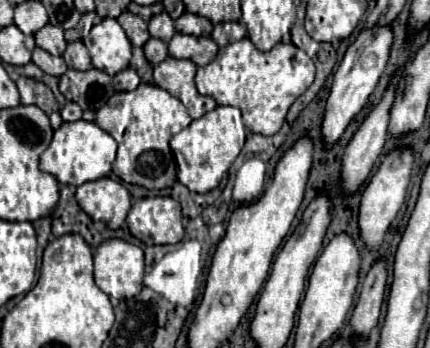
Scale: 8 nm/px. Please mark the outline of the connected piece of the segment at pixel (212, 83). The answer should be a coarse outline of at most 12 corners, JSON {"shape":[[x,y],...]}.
{"shape":[[247,37],[197,69],[197,91],[275,135],[315,79],[295,45]]}

